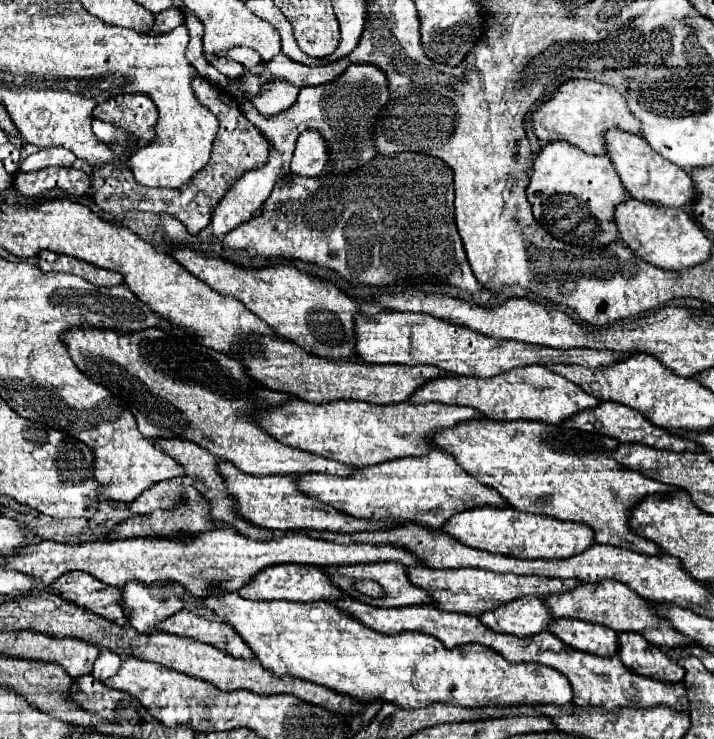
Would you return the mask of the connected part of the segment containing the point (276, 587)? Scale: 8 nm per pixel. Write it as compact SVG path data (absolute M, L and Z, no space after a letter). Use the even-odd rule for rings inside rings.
M271 566L269 570L257 574L249 586L239 590L249 600L291 600L291 602L315 602L315 600L341 600L345 594L329 582L327 572L321 566Z

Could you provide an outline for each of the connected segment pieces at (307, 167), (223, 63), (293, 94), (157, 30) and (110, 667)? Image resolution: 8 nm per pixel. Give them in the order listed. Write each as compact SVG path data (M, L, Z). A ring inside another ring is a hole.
M305 130L297 138L291 172L303 178L317 178L325 168L325 142L319 132Z
M209 58L209 62L213 66L219 66L221 72L227 76L227 78L233 78L241 72L241 64L237 64L235 60L229 60L229 58Z
M283 80L269 82L265 90L253 98L253 106L263 116L277 116L291 108L297 100L300 89Z
M169 8L169 10L163 10L163 12L155 14L155 22L153 22L153 26L147 34L149 36L159 36L159 34L165 34L165 32L177 28L179 24L183 24L183 12L177 10L177 8Z
M101 650L101 656L97 658L95 668L93 668L93 676L97 680L101 680L101 682L107 680L107 676L111 676L111 674L115 674L119 670L121 662L123 662L121 656L113 654L111 650Z

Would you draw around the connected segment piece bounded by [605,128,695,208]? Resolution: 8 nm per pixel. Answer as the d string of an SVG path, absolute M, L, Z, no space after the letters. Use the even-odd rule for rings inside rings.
M607 130L605 132L605 144L609 150L609 158L623 182L623 186L627 188L627 192L643 202L651 202L657 206L665 206L665 208L683 208L685 204L691 204L695 200L695 186L691 176L677 168L675 164L667 162L665 158L661 158L647 142L645 138L641 138L641 134L631 134L631 132L623 132L623 130Z

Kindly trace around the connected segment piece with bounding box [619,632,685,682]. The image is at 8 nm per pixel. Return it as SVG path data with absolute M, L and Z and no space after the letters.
M619 634L619 656L635 674L661 682L681 682L685 670L673 662L659 646L649 646L641 634Z

